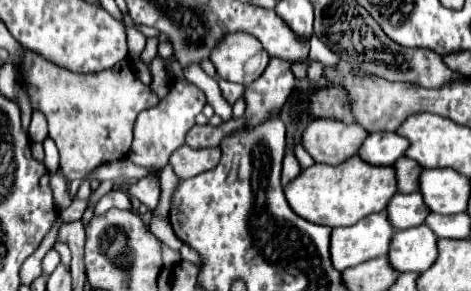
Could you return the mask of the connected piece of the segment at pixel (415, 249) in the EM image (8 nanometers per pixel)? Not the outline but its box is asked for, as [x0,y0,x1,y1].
[389,225,439,273]

